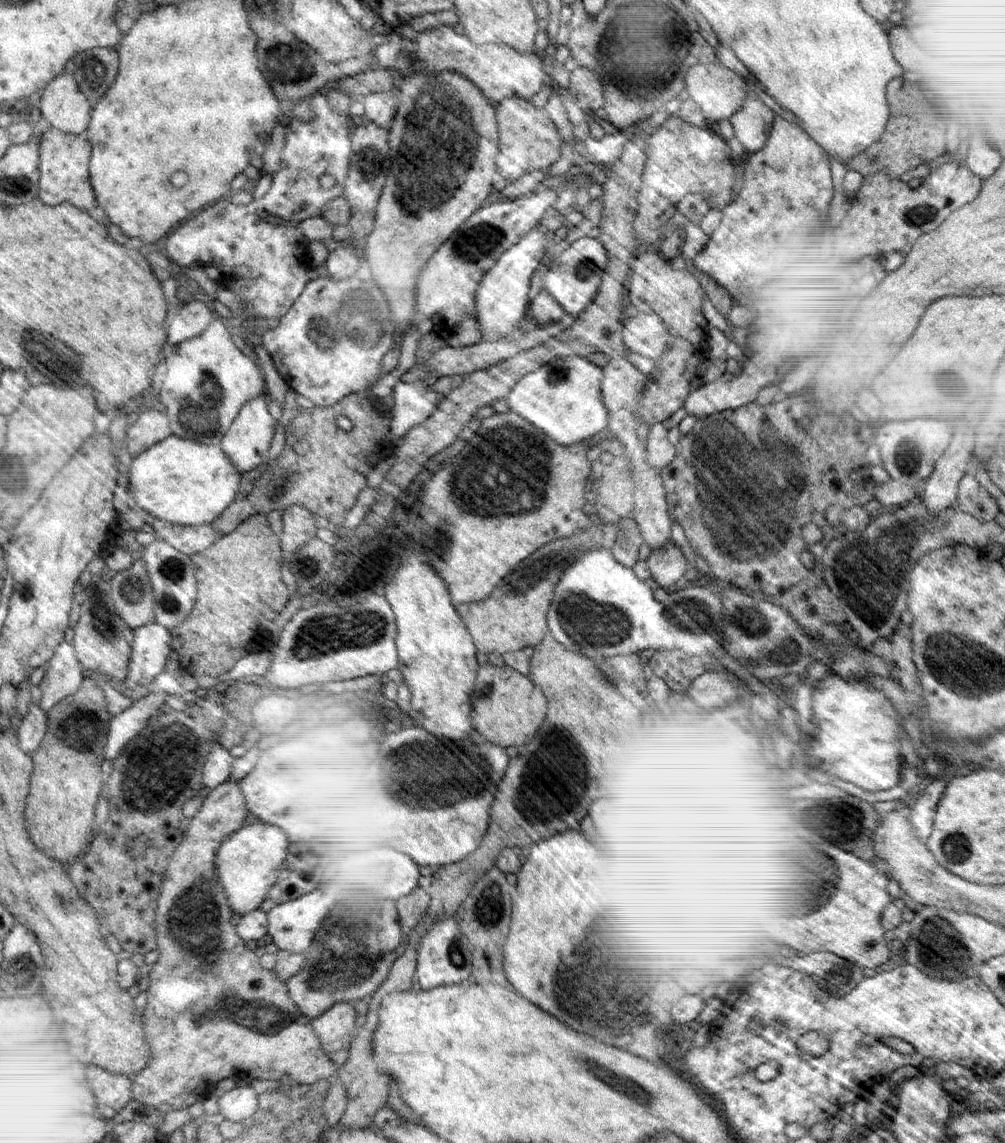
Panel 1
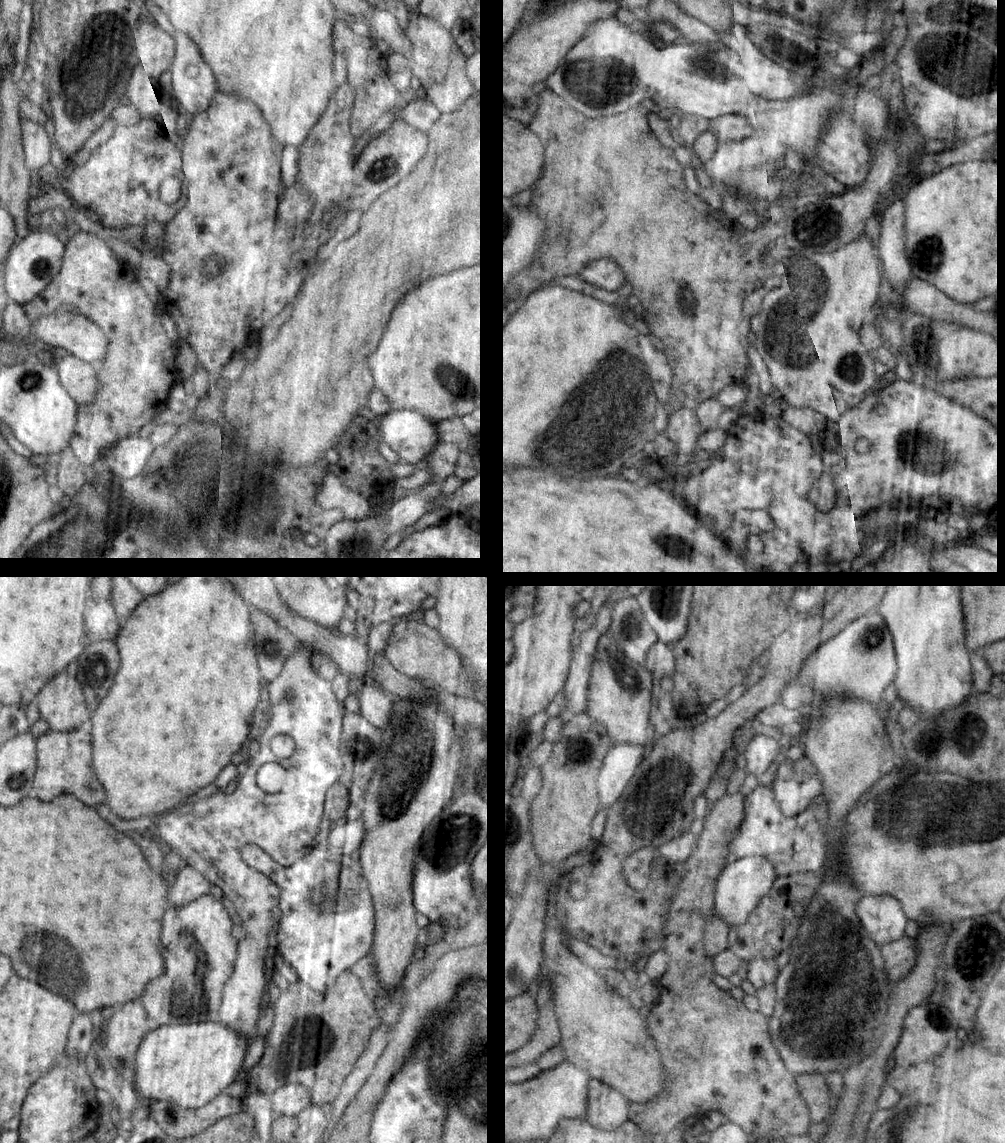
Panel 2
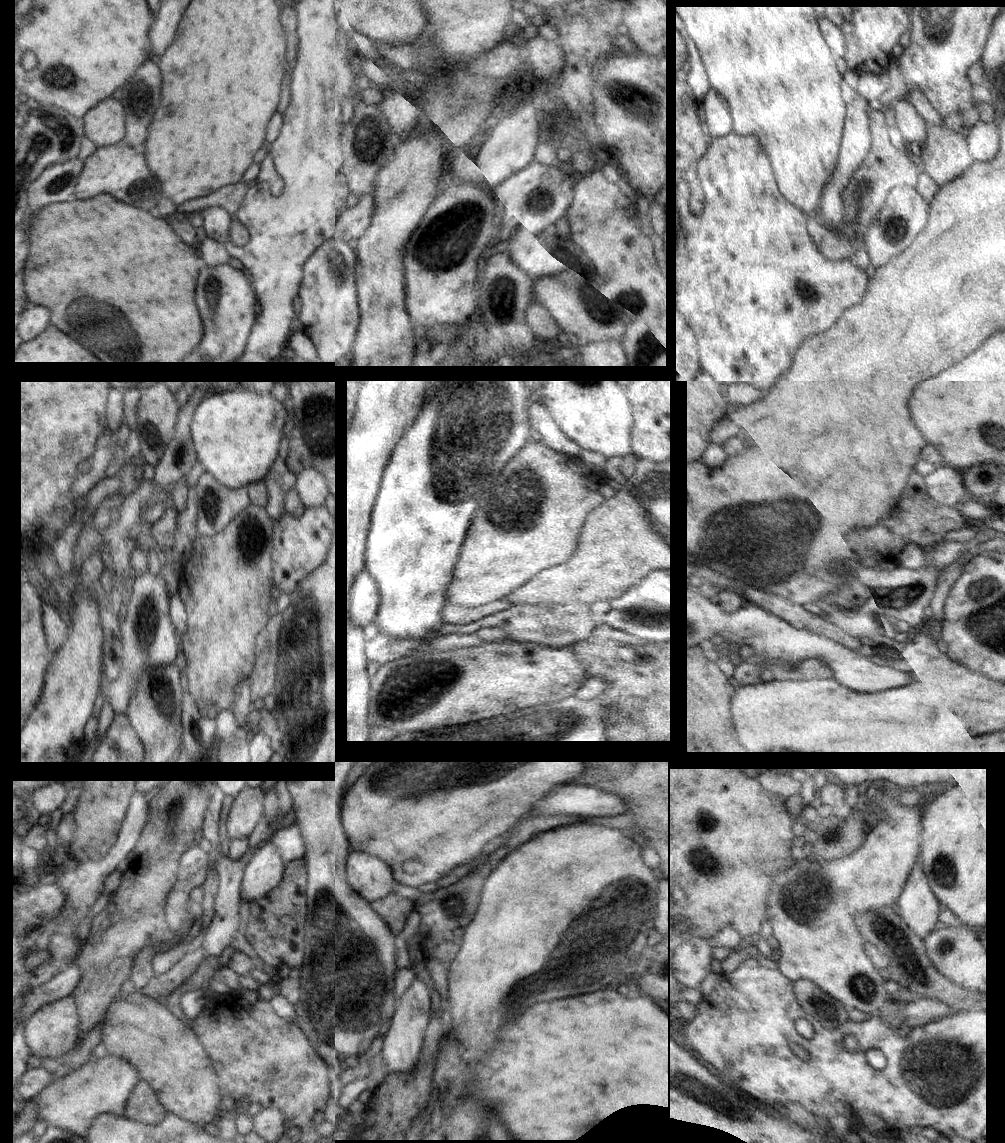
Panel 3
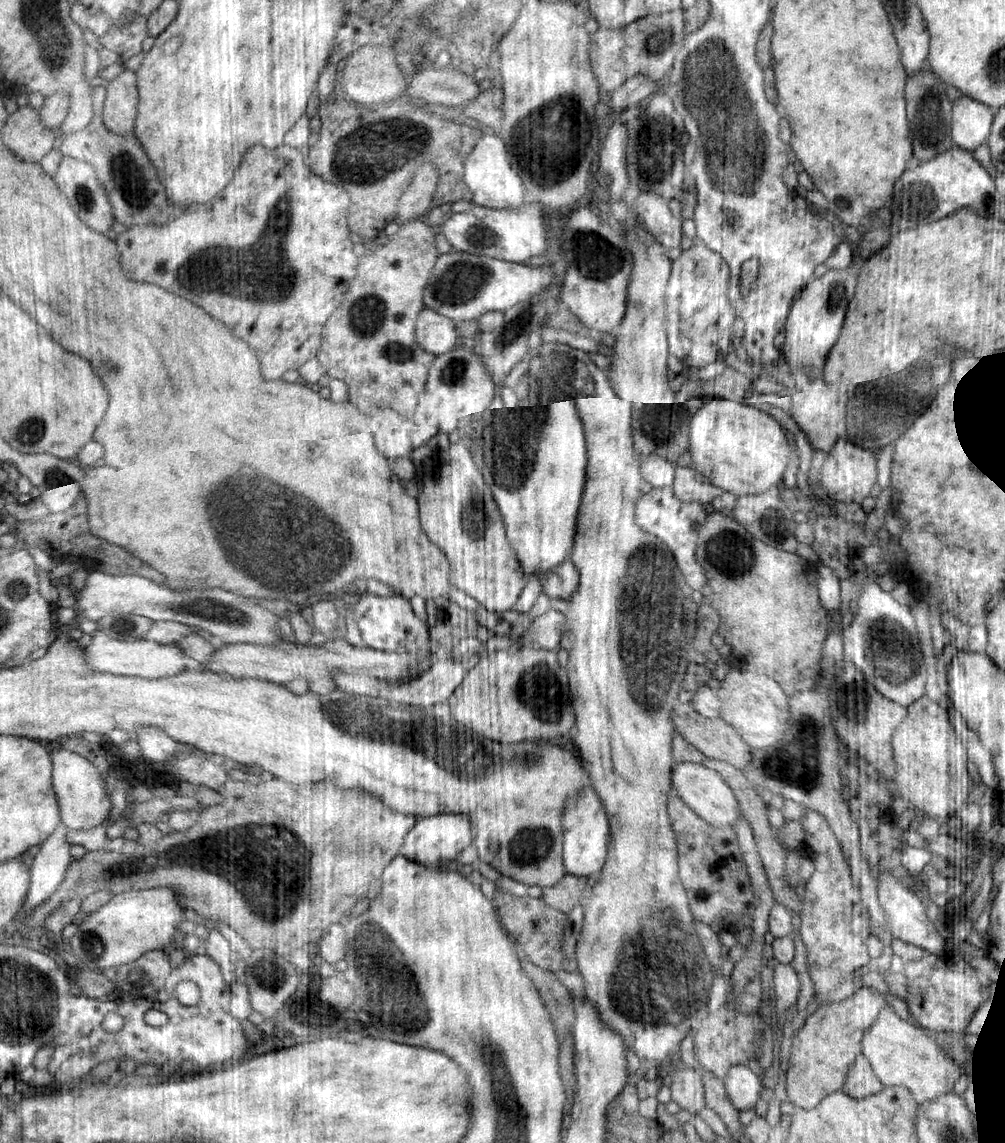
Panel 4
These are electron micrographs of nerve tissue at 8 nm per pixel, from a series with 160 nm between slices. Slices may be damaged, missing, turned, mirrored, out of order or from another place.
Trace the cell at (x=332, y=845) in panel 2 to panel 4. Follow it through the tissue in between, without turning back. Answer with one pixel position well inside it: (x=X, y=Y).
(x=651, y=211)

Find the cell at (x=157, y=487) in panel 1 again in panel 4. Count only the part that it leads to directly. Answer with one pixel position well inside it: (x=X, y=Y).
(x=742, y=452)

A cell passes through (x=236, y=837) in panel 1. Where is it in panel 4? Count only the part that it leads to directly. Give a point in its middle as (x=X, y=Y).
(x=702, y=792)

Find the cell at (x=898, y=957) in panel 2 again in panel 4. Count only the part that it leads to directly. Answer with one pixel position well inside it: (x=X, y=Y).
(x=569, y=891)

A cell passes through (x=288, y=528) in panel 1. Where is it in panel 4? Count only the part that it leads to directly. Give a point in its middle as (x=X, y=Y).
(x=658, y=474)

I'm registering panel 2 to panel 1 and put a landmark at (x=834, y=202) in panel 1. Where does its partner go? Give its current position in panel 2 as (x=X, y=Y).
(x=287, y=162)

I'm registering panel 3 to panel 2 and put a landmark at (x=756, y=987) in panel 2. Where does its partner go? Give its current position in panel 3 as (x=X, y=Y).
(x=280, y=985)

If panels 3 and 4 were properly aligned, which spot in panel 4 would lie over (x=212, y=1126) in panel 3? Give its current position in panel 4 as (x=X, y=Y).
(x=803, y=1103)

